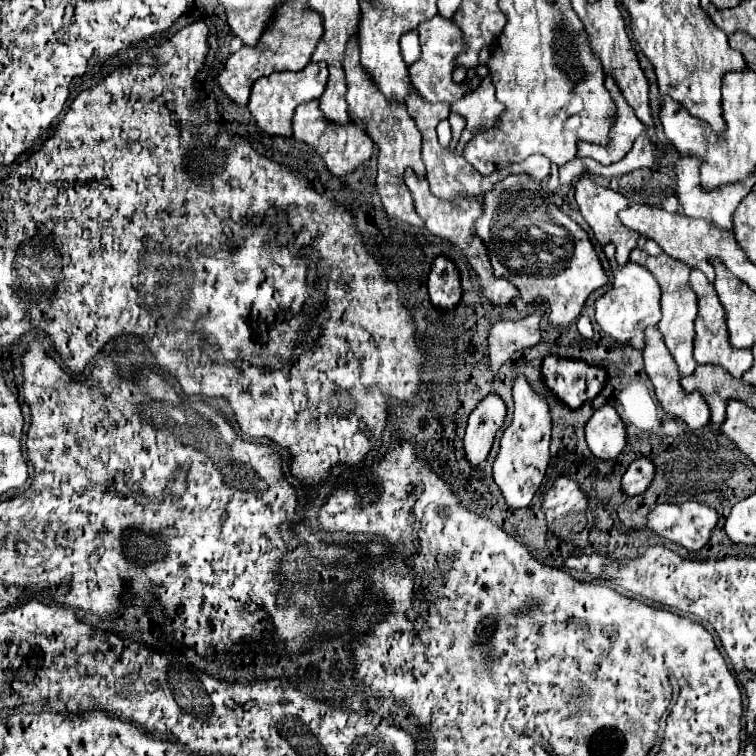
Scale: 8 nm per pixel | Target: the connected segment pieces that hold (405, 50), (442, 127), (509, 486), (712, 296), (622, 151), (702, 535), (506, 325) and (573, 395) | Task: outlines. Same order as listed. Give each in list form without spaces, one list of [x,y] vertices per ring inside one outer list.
[[[406,32],[406,34],[400,38],[400,50],[402,50],[402,58],[404,58],[406,66],[414,64],[414,60],[418,60],[418,56],[420,56],[418,32]]]
[[[442,120],[441,123],[438,124],[436,131],[439,143],[442,146],[448,146],[452,139],[451,128],[448,120]]]
[[[518,376],[514,382],[514,418],[504,430],[500,440],[500,452],[494,460],[494,480],[502,490],[508,506],[524,508],[540,488],[548,462],[550,462],[550,430],[552,418],[546,400],[534,392],[526,376]]]
[[[694,268],[690,272],[690,286],[694,288],[696,296],[698,296],[698,318],[696,318],[696,338],[694,338],[694,360],[698,364],[720,364],[724,366],[734,378],[740,378],[746,370],[750,370],[752,366],[752,352],[750,350],[738,350],[738,348],[730,348],[730,340],[728,340],[728,328],[726,328],[726,314],[724,314],[724,306],[718,300],[718,294],[714,290],[714,286],[706,280],[706,276]]]
[[[606,76],[606,88],[612,92],[614,104],[616,104],[616,114],[614,114],[614,124],[610,130],[610,140],[608,144],[590,144],[590,142],[578,142],[578,158],[592,158],[602,164],[614,164],[630,152],[634,140],[646,130],[646,126],[636,118],[634,110],[626,104],[626,98],[622,96],[618,84],[614,84],[612,76]]]
[[[684,502],[680,506],[676,504],[658,504],[650,516],[648,516],[648,526],[650,530],[654,530],[656,534],[672,540],[672,542],[678,542],[680,546],[688,548],[688,550],[700,550],[706,546],[706,542],[710,540],[712,536],[712,530],[716,528],[718,524],[718,512],[708,506],[708,504],[700,504],[700,502]]]
[[[538,306],[522,320],[502,320],[492,326],[488,336],[488,358],[492,372],[498,372],[514,352],[532,348],[540,342],[540,320],[544,312],[546,308]]]
[[[548,356],[542,372],[546,386],[550,386],[550,390],[570,408],[578,408],[586,400],[594,400],[608,380],[606,368],[558,356]]]

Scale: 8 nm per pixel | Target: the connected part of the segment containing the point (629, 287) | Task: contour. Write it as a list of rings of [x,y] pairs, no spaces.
[[[606,244],[604,254],[610,262],[614,280],[612,288],[604,292],[596,300],[596,322],[600,328],[610,334],[620,344],[630,344],[634,348],[644,348],[644,330],[648,326],[656,326],[660,320],[660,284],[654,280],[654,276],[648,272],[648,268],[642,268],[634,262],[628,262],[620,266],[614,260],[614,246]]]

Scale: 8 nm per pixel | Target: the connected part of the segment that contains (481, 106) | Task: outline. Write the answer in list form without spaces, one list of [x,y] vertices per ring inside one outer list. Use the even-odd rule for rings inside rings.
[[[482,80],[480,88],[474,90],[472,94],[464,96],[462,100],[454,102],[452,110],[458,112],[458,114],[462,114],[466,118],[466,128],[464,128],[464,132],[460,136],[458,146],[456,146],[456,150],[462,152],[464,146],[466,146],[466,142],[472,136],[476,136],[476,134],[492,128],[498,122],[498,116],[502,114],[504,106],[494,96],[492,80]]]

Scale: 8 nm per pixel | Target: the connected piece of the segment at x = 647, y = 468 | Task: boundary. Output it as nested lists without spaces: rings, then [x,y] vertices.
[[[646,456],[636,458],[628,466],[626,474],[622,476],[622,490],[628,496],[642,494],[650,486],[650,482],[654,480],[654,472],[656,472],[656,468],[654,468],[654,462],[650,458],[646,458]]]

